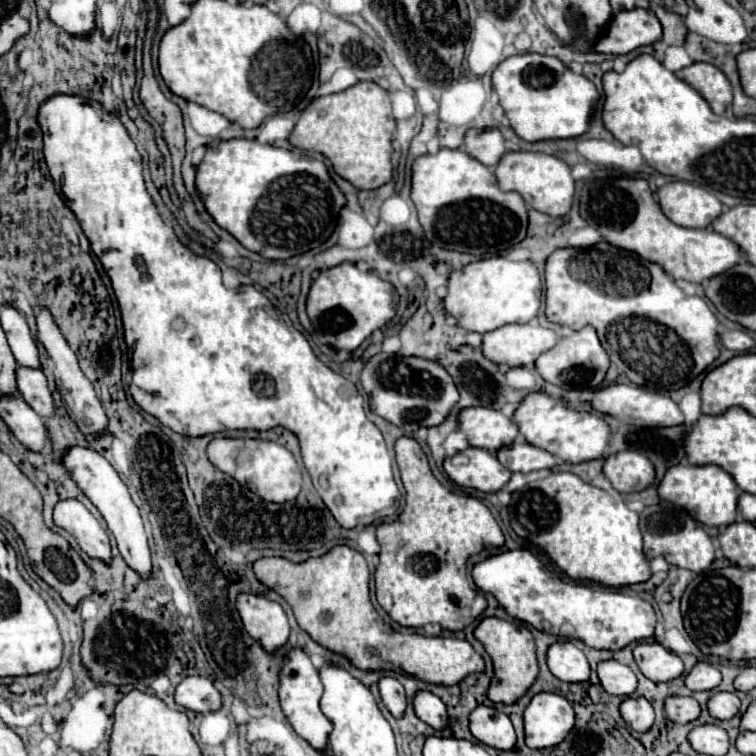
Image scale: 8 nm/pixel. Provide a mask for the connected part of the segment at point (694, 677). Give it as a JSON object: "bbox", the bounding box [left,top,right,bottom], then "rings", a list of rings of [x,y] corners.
{"bbox":[686,662,722,690],"rings":[[[698,662],[686,676],[686,686],[690,690],[714,690],[720,682],[722,682],[720,670],[706,662]]]}

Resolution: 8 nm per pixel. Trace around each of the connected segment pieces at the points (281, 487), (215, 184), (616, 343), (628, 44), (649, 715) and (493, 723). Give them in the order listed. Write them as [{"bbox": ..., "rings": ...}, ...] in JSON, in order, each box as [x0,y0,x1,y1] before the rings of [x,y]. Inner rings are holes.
[{"bbox":[208,438,302,502],"rings":[[[214,438],[208,444],[208,460],[224,474],[232,476],[238,484],[252,490],[266,502],[294,500],[302,488],[302,474],[290,450],[268,440],[242,440],[242,438]]]},{"bbox":[196,138,346,260],"rings":[[[244,138],[206,150],[196,168],[196,190],[220,228],[270,260],[286,260],[324,244],[346,204],[324,162],[294,158],[290,150]]]},{"bbox":[546,242,718,390],"rings":[[[596,242],[590,248],[560,248],[546,260],[546,318],[548,322],[580,330],[590,324],[610,356],[610,362],[624,372],[630,382],[648,390],[678,390],[690,384],[710,366],[718,354],[718,320],[698,296],[684,294],[674,280],[654,262],[634,252],[616,248],[608,242]]]},{"bbox":[594,10,662,54],"rings":[[[620,10],[612,14],[606,34],[594,44],[596,52],[628,54],[640,46],[654,44],[662,38],[662,26],[648,10]]]},{"bbox":[620,698,654,732],"rings":[[[626,698],[620,706],[620,714],[636,732],[646,732],[654,724],[654,708],[646,698]]]},{"bbox":[470,706,516,750],"rings":[[[478,706],[470,714],[470,732],[482,744],[498,750],[512,750],[516,744],[516,734],[510,718],[496,708]]]}]

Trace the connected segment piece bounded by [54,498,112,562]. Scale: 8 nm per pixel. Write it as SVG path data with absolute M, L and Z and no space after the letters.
M74 498L60 500L54 506L54 524L70 532L88 556L110 562L112 554L110 554L108 534L82 502Z

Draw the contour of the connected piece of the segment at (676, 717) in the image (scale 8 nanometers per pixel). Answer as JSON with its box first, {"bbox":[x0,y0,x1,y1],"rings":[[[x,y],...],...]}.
{"bbox":[666,696,700,724],"rings":[[[672,696],[666,700],[666,716],[676,724],[688,724],[700,716],[700,704],[694,698]]]}

